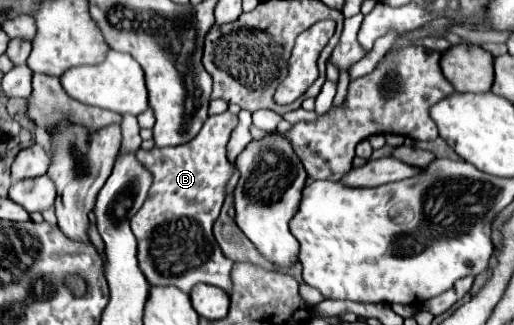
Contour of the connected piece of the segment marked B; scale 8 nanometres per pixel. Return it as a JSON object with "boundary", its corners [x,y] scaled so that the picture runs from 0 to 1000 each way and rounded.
{"boundary":[[[446,342],[407,360],[395,397],[368,440],[325,458],[270,458],[270,495],[298,532],[298,569],[282,631],[255,674],[270,766],[270,828],[294,877],[340,877],[368,902],[375,877],[403,871],[449,902],[449,803],[434,797],[414,735],[414,686],[438,612],[438,569],[453,532],[442,495],[442,434],[461,385],[461,354]]]}

